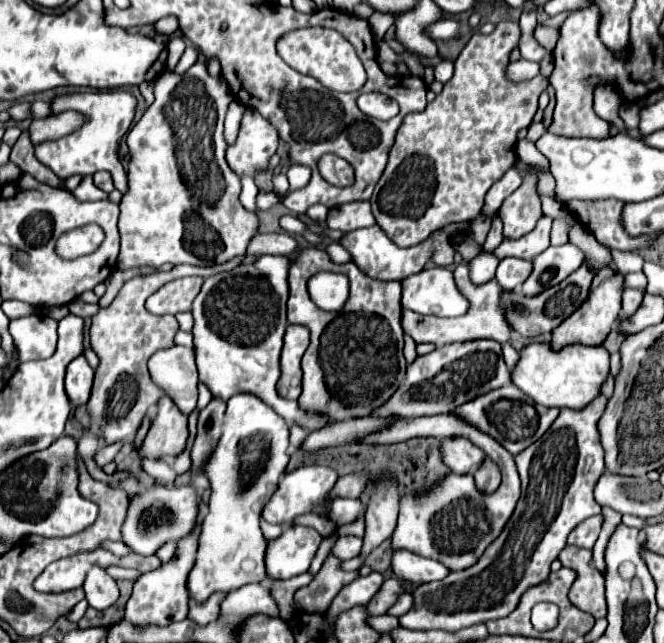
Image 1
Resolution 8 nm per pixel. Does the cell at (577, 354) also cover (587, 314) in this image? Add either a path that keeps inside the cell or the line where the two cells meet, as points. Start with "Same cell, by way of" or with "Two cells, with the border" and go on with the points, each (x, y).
Two cells, with the border (551, 343), (551, 348), (553, 350), (563, 349), (566, 345), (569, 344), (582, 344), (589, 346), (598, 346), (602, 344)

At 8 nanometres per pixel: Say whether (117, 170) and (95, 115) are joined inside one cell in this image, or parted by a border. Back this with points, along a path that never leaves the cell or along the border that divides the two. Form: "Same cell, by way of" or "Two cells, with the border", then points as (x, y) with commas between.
Same cell, by way of (104, 162)

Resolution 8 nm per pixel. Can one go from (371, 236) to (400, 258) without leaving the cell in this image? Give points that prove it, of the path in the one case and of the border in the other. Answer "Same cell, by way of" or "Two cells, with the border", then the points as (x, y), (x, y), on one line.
Same cell, by way of (385, 248)

